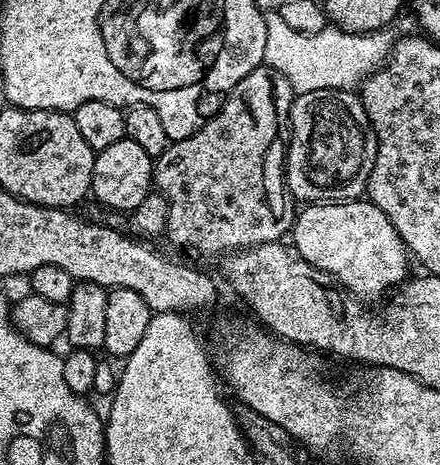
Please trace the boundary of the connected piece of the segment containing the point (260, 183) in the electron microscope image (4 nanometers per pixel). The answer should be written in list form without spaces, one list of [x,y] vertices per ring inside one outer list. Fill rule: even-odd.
[[[258,67],[234,86],[222,107],[197,132],[190,134],[190,138],[171,141],[168,149],[155,157],[154,188],[168,203],[167,238],[188,252],[220,258],[242,248],[275,244],[289,235],[290,212],[288,216],[288,208],[284,205],[284,135],[293,99],[292,84],[278,70]]]

